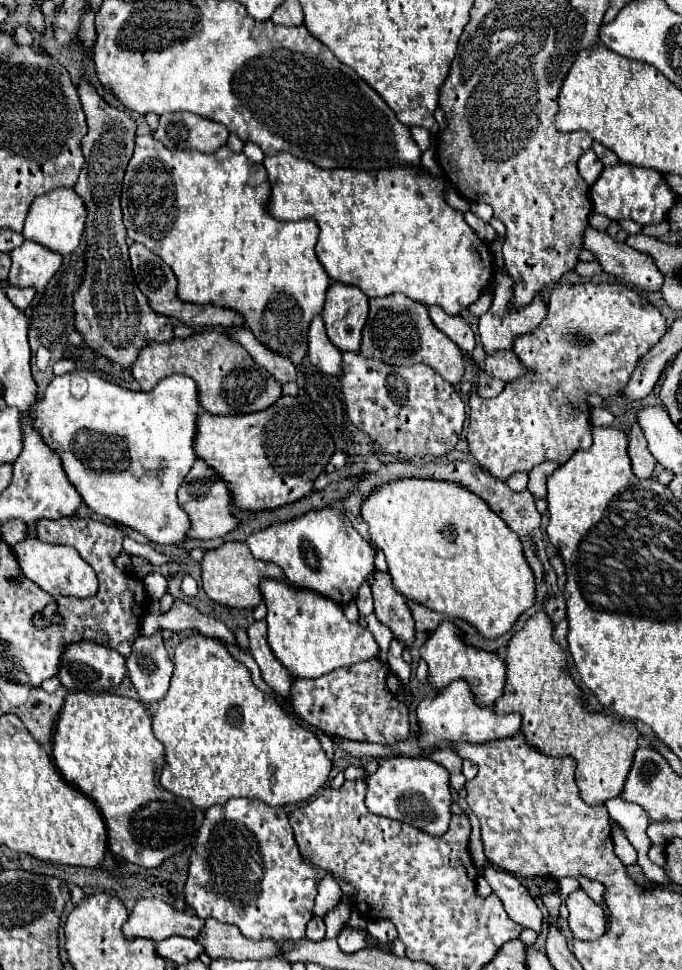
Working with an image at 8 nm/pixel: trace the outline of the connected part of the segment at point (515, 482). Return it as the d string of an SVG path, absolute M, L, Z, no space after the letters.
M518 471L518 473L510 475L510 477L506 479L506 483L508 483L510 489L514 489L514 491L522 491L522 489L526 489L526 485L528 485L528 473Z

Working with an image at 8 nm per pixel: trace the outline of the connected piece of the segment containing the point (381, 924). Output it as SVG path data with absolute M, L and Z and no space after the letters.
M376 919L376 921L368 921L368 933L372 933L372 937L378 939L380 945L386 945L388 941L396 939L396 927L390 919Z

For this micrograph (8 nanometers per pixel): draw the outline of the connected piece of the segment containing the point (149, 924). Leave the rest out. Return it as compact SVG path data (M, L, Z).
M156 897L138 899L122 927L126 939L144 937L154 943L174 935L196 939L198 931L202 931L202 921L196 915L176 911L172 905Z

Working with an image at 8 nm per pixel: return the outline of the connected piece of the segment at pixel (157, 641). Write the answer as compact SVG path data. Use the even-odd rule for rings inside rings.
M154 633L152 637L138 635L138 639L132 641L132 651L126 657L126 669L144 703L156 703L166 695L174 663L164 649L160 633Z

